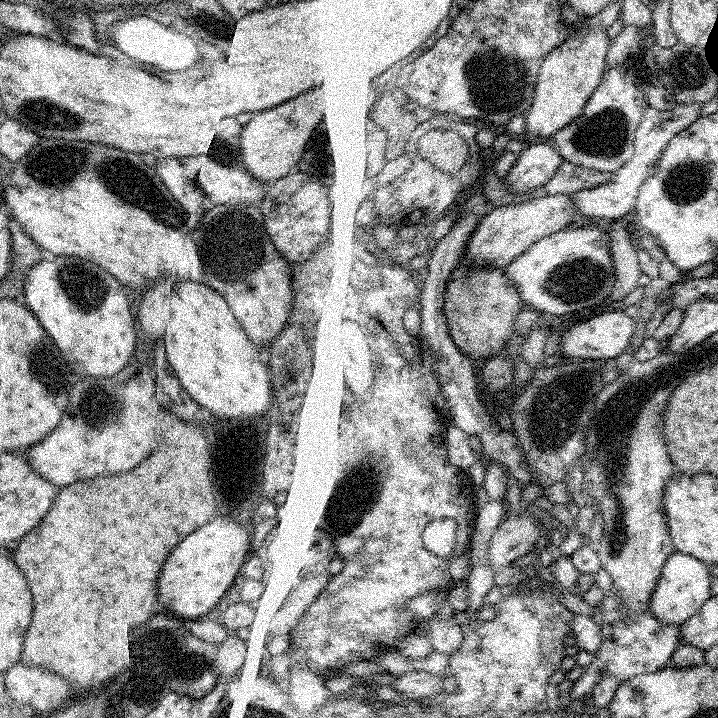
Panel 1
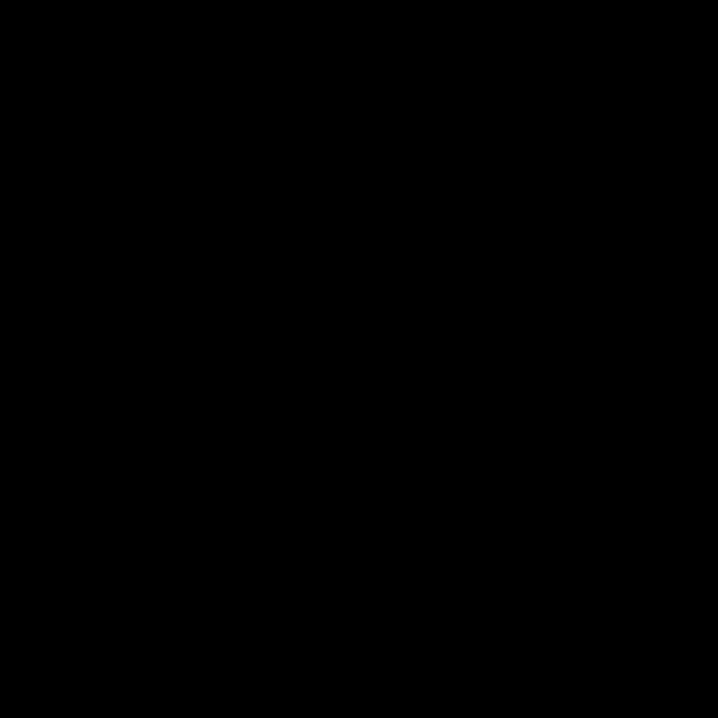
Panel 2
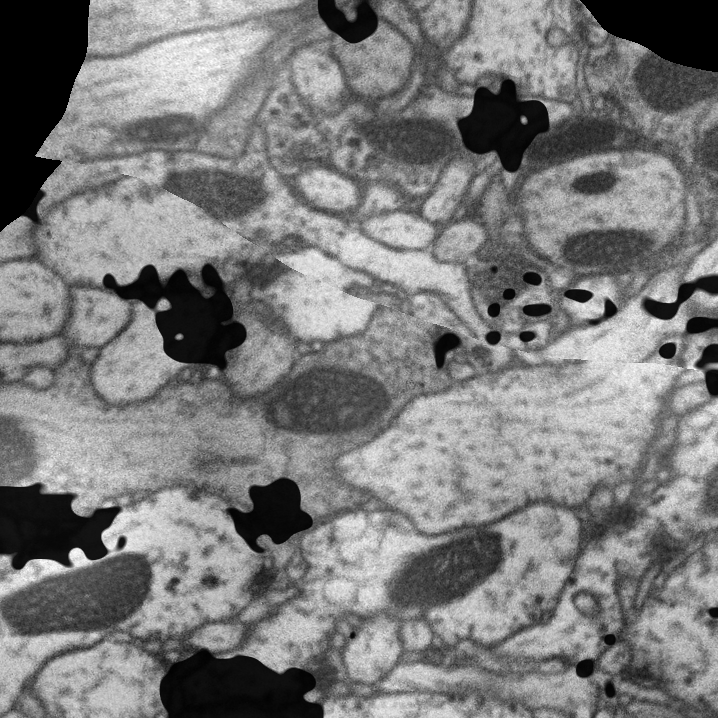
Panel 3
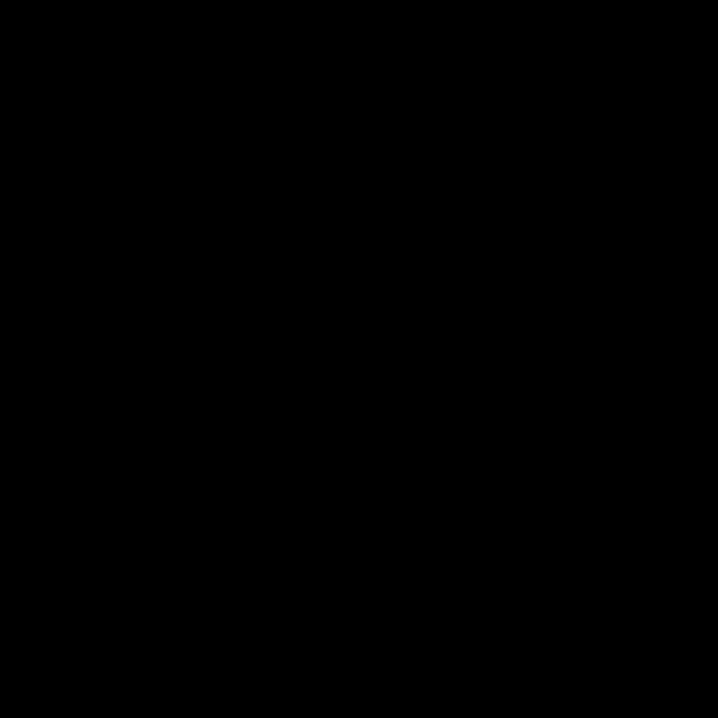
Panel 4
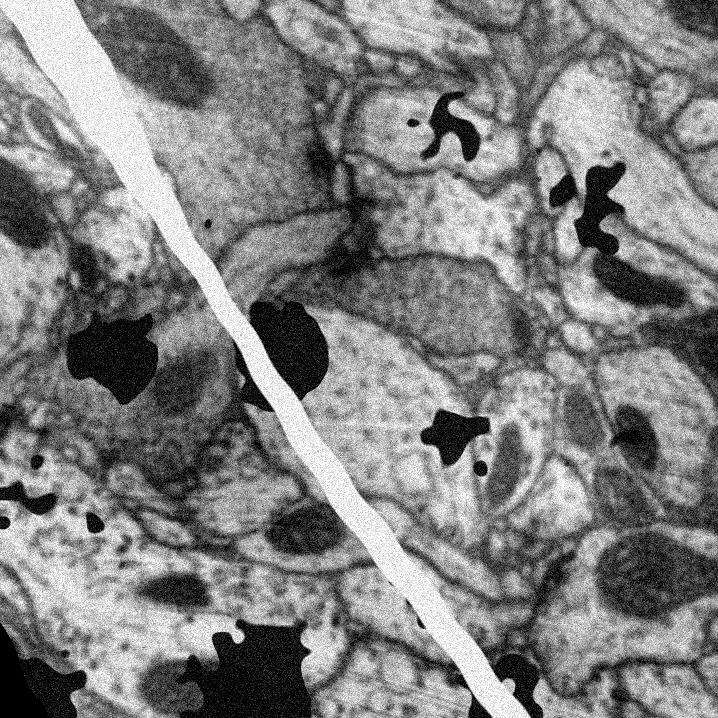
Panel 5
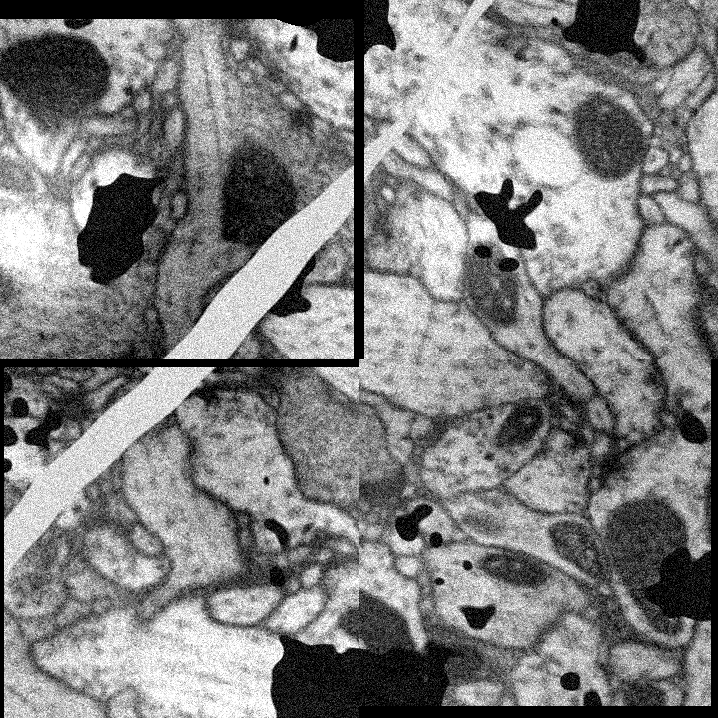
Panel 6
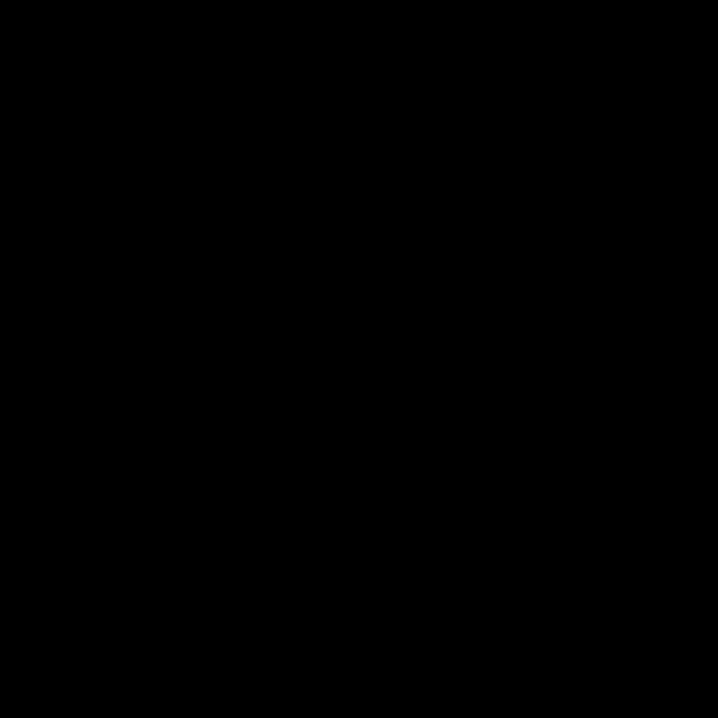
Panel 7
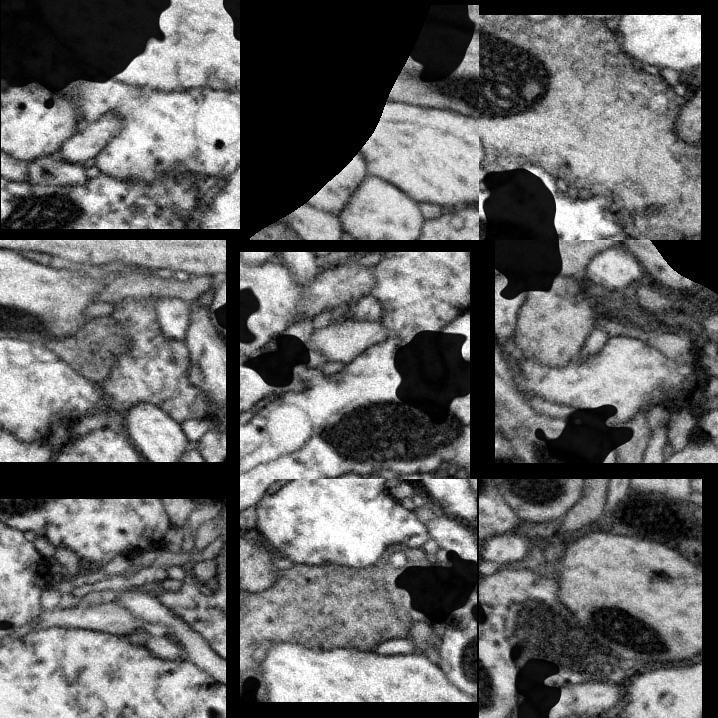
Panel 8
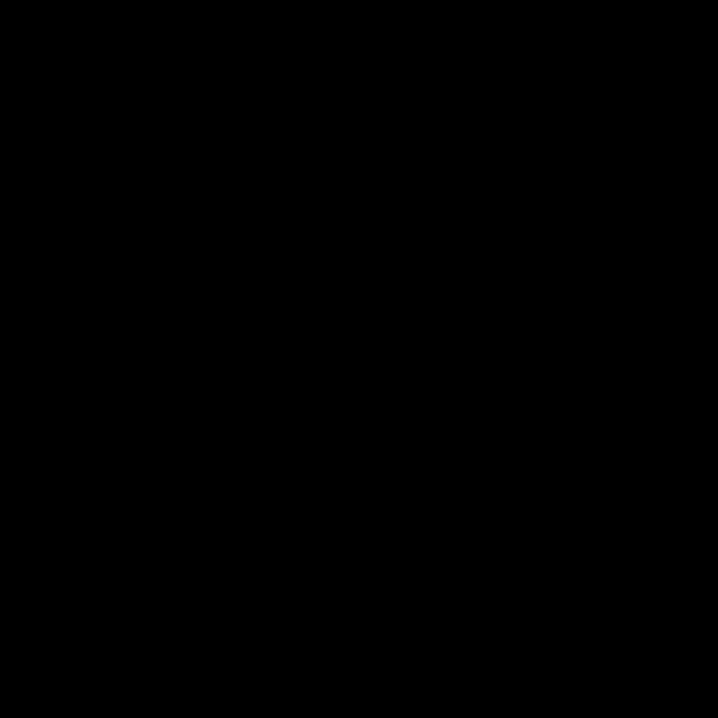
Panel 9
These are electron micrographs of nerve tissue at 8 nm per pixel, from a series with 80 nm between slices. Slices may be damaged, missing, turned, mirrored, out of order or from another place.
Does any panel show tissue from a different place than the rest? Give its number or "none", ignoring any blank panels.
1

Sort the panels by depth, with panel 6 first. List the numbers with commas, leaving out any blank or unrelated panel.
6, 5, 8, 3

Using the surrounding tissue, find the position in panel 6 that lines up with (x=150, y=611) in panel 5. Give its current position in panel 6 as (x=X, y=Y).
(x=488, y=108)

